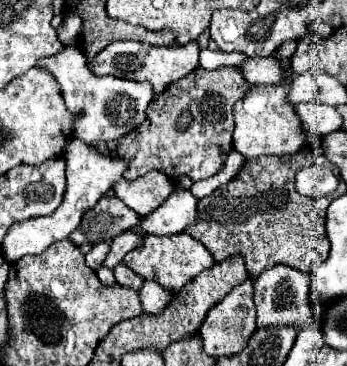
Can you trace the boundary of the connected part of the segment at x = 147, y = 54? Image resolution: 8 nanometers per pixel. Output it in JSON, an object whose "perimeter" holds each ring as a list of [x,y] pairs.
{"perimeter":[[[115,41],[107,45],[101,53],[97,53],[89,61],[89,71],[95,75],[115,75],[121,79],[149,81],[155,93],[163,93],[167,85],[185,77],[191,69],[198,67],[199,43],[189,41],[187,45],[171,45],[171,47],[155,47],[139,41]]]}

